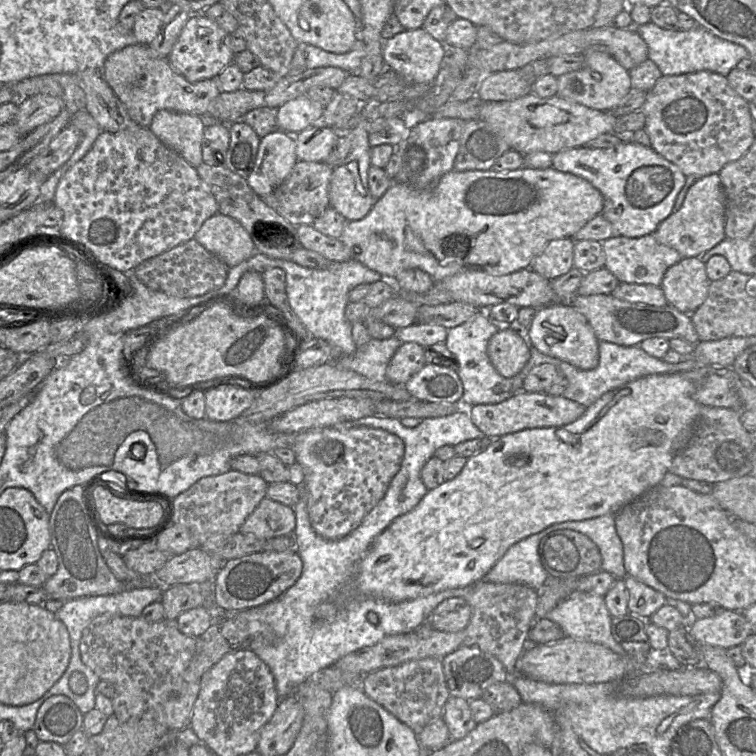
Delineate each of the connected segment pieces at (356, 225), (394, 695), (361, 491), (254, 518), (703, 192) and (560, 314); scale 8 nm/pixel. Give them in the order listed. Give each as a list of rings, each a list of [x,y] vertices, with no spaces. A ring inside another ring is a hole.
[[[523,166],[512,171],[493,171],[492,169],[456,171],[453,169],[440,177],[430,188],[418,189],[406,184],[393,182],[385,194],[375,201],[372,209],[364,218],[346,222],[339,239],[353,251],[354,260],[371,270],[377,271],[386,279],[394,279],[400,271],[409,268],[419,268],[427,272],[435,282],[441,282],[446,277],[471,269],[482,270],[491,275],[506,275],[531,267],[534,259],[543,252],[550,241],[561,238],[573,238],[589,220],[597,215],[601,215],[603,205],[602,194],[590,182],[574,174],[561,172],[552,167],[536,169]],[[458,234],[463,237],[469,237],[467,241],[469,246],[454,250],[452,246],[454,242],[448,241],[448,237]]]
[[[438,658],[412,660],[368,673],[362,679],[361,688],[369,698],[416,734],[420,733],[427,724],[442,716],[445,703],[450,696],[442,659]]]
[[[325,427],[296,434],[291,449],[296,456],[296,462],[305,472],[304,483],[308,490],[308,513],[313,529],[325,539],[338,540],[355,530],[364,517],[384,497],[391,480],[401,467],[405,447],[397,435],[383,429],[357,427],[336,430],[333,427]]]
[[[265,497],[244,521],[239,532],[266,540],[293,534],[295,524],[291,507]]]
[[[718,173],[699,178],[687,191],[680,209],[671,213],[652,233],[656,240],[678,251],[682,258],[700,257],[726,238],[726,197]]]
[[[551,304],[538,308],[528,328],[528,335],[523,331],[523,338],[530,348],[533,346],[543,354],[568,362],[581,370],[592,370],[599,364],[599,340],[587,318],[570,304]]]

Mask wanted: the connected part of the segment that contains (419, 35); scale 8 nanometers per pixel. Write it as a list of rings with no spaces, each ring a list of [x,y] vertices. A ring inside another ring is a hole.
[[[422,27],[404,30],[390,39],[383,40],[383,58],[387,68],[396,72],[411,85],[430,86],[434,84],[446,53],[446,45],[434,39]]]

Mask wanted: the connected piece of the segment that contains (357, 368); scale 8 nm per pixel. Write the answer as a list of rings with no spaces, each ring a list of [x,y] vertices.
[[[394,335],[388,339],[372,338],[366,345],[350,356],[342,356],[334,361],[338,366],[357,372],[373,381],[387,381],[387,366],[402,344]]]

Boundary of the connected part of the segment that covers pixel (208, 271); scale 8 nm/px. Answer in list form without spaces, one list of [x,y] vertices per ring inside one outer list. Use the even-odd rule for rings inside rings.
[[[194,238],[144,261],[133,270],[148,288],[180,298],[202,296],[221,288],[226,282],[228,271],[229,267],[221,259],[207,251]]]

